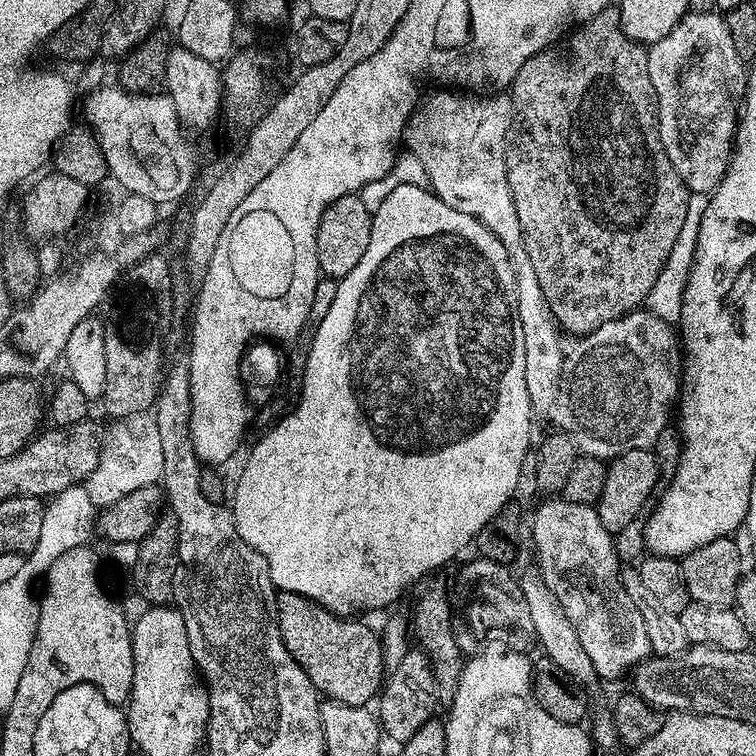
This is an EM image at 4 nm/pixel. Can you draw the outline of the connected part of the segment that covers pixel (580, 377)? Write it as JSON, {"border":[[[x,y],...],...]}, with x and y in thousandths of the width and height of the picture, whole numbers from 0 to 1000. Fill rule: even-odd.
{"border":[[[831,413],[802,431],[791,431],[778,444],[766,446],[758,460],[750,462],[738,505],[737,525],[728,546],[729,565],[751,571],[771,602],[800,611],[828,601],[828,595],[866,594],[870,574],[885,565],[897,534],[902,507],[902,451],[896,435],[864,413]]]}

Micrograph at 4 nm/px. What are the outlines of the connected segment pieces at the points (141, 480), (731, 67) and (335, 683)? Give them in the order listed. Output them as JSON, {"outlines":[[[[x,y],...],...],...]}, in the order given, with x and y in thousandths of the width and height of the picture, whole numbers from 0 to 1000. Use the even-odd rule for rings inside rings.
{"outlines":[[[[200,544],[155,554],[149,561],[153,562],[140,571],[130,616],[124,616],[114,636],[119,664],[132,675],[148,671],[161,659],[167,659],[167,653],[177,653],[177,648],[188,648],[208,639],[217,627],[214,585],[209,575],[205,549]]],[[[947,13],[911,15],[897,29],[897,34],[881,45],[881,50],[857,63],[857,97],[868,120],[868,155],[873,163],[878,201],[886,209],[892,225],[897,225],[911,255],[939,257],[963,226],[974,184],[976,149],[981,143],[984,120],[989,116],[987,85],[976,77],[976,66],[971,66],[962,25]]],[[[373,782],[365,786],[365,816],[378,860],[399,881],[425,922],[475,937],[499,925],[511,897],[508,853],[504,843],[476,821],[480,819],[443,815],[410,791],[399,791],[399,786]]]]}

